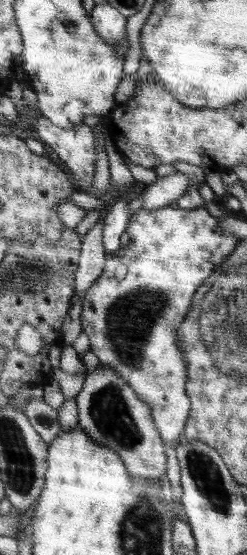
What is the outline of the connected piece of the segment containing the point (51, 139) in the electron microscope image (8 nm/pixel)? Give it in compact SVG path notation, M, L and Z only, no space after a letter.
M40 115L36 130L40 142L57 153L69 167L71 177L78 180L79 189L87 188L84 192L92 191L97 158L93 129L83 124L60 128Z

